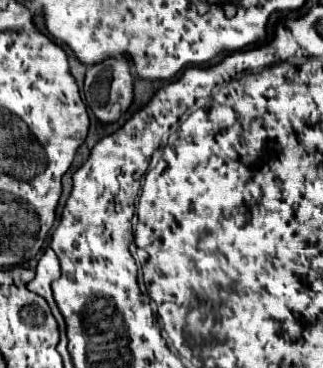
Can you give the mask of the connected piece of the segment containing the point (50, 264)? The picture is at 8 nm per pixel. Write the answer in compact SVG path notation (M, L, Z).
M45 247L45 249L43 249L43 255L41 255L37 267L35 267L35 279L29 281L27 287L29 287L29 291L35 291L35 293L39 293L41 297L47 299L47 303L49 303L49 307L51 307L51 313L53 313L53 317L55 317L57 323L59 323L61 333L65 333L63 317L61 317L61 313L59 313L59 309L57 309L55 301L53 301L53 293L51 293L51 283L53 283L55 279L59 279L59 277L61 277L59 259L57 259L57 255L55 255L49 247Z

